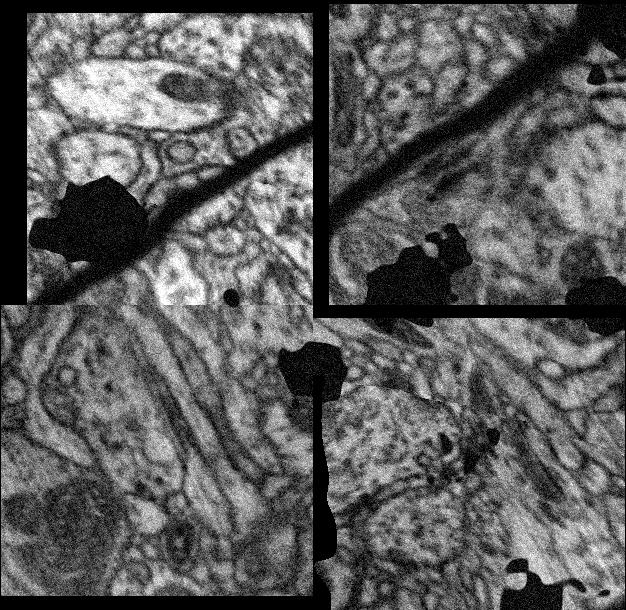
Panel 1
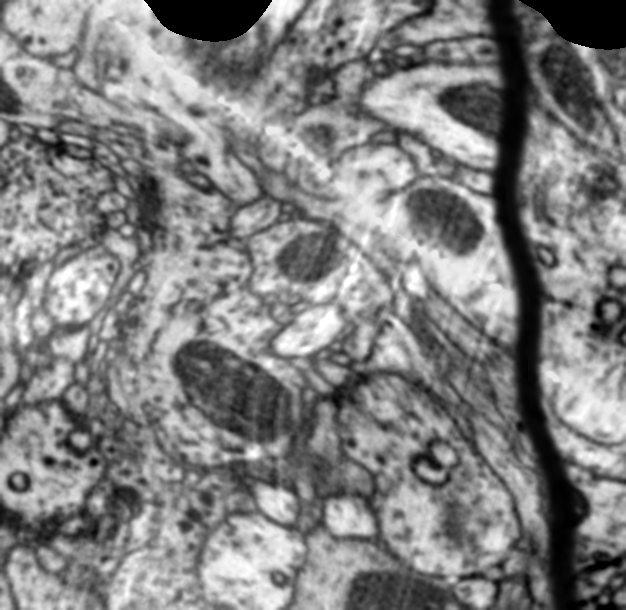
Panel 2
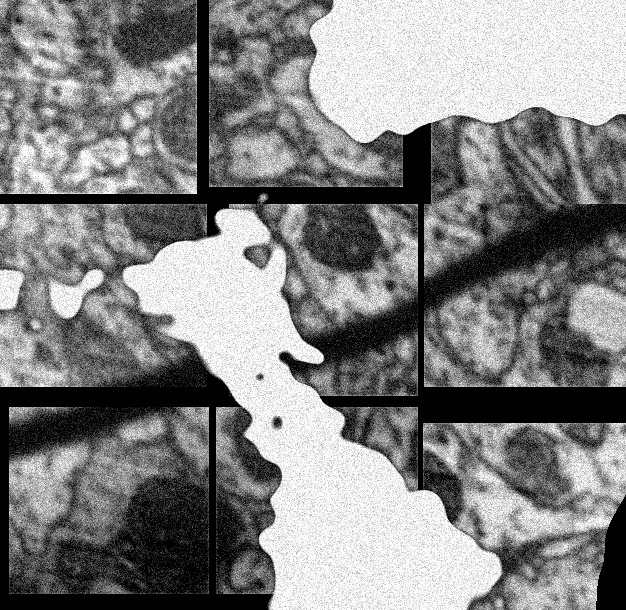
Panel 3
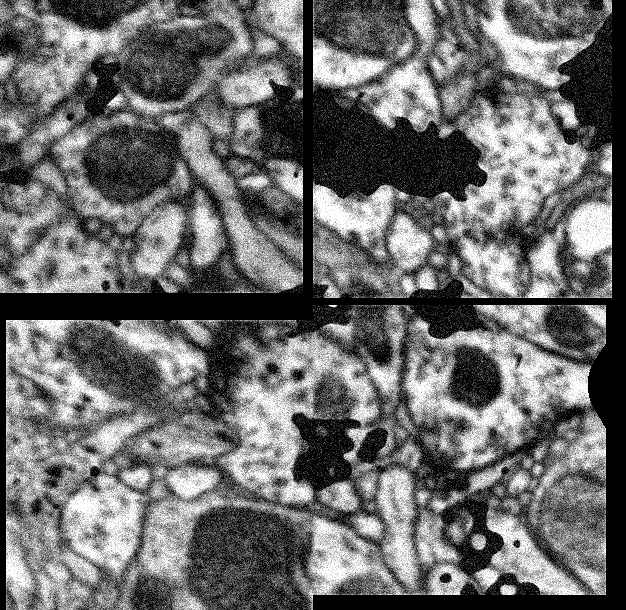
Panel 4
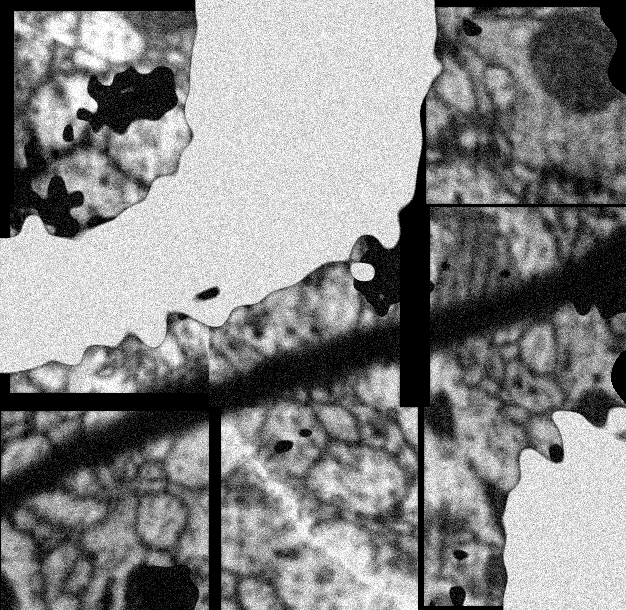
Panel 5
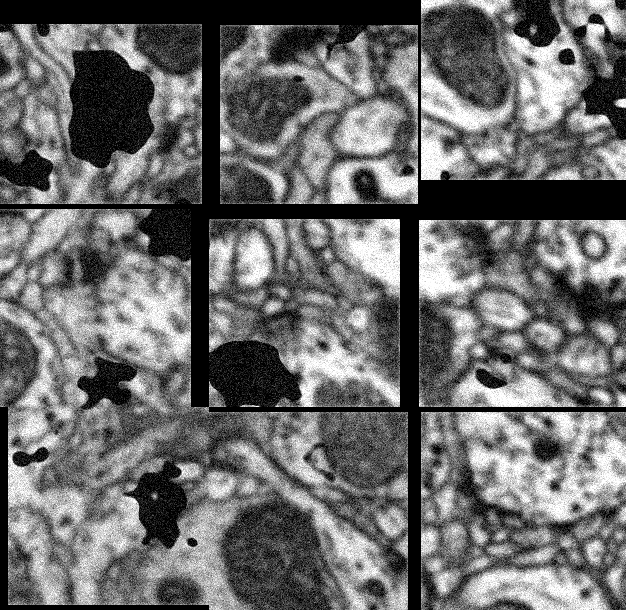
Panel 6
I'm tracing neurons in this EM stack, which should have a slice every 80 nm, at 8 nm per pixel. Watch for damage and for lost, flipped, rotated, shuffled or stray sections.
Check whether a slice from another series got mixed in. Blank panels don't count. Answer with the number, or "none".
5

